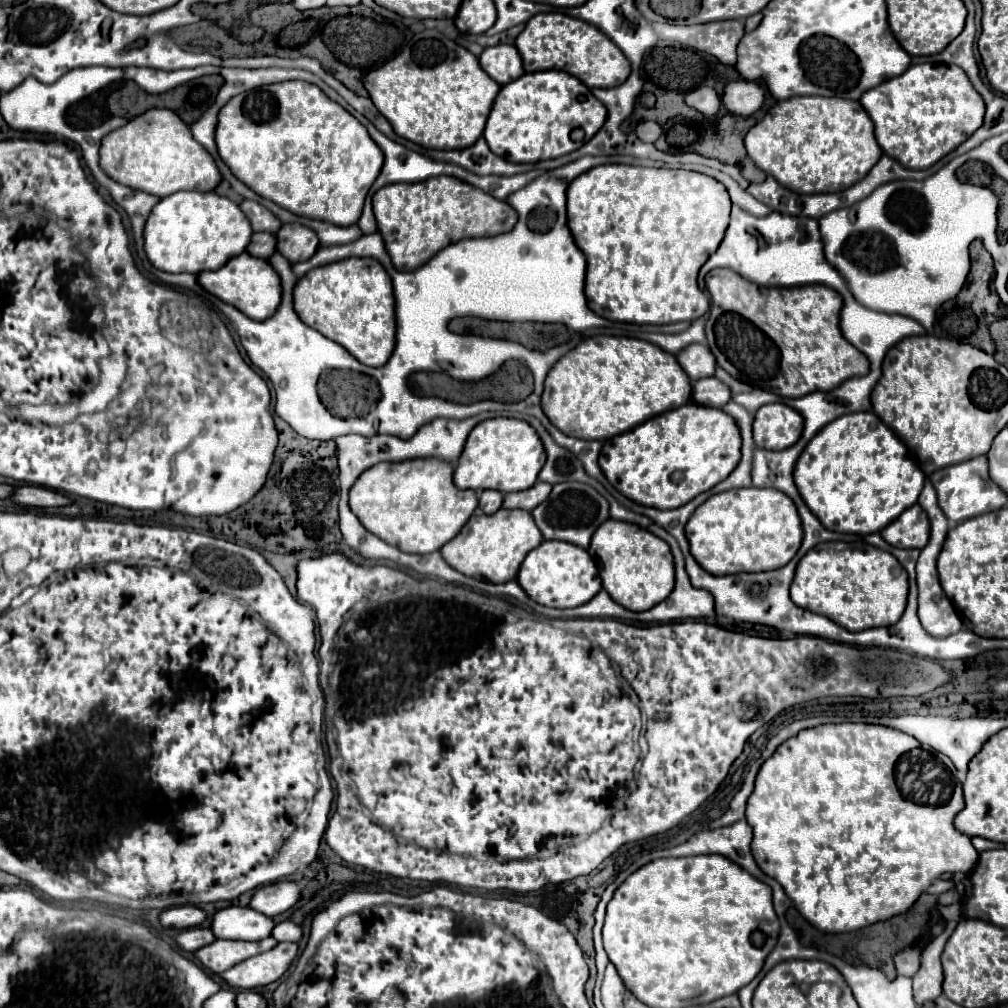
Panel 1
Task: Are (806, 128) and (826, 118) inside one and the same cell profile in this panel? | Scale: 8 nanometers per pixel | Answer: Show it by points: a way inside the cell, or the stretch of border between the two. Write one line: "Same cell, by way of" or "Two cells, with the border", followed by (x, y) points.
Same cell, by way of (804, 125)

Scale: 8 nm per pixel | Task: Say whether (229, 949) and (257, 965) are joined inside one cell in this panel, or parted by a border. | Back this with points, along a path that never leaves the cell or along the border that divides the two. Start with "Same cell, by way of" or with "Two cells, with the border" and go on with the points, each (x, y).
Two cells, with the border (220, 975), (222, 972), (236, 966), (236, 964), (256, 956), (256, 954), (271, 950), (277, 943)

